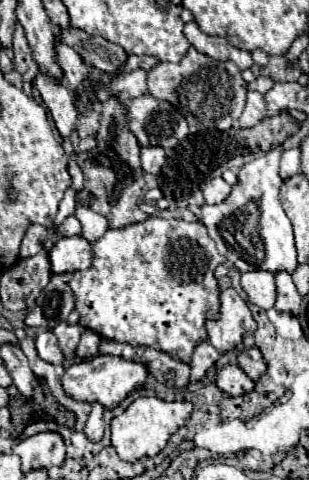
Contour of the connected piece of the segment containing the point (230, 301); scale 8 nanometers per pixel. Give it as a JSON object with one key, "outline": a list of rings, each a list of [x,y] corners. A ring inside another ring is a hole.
{"outline":[[[226,288],[220,292],[220,310],[218,318],[206,320],[208,340],[218,348],[218,352],[228,352],[242,344],[242,334],[252,332],[256,322],[250,314],[246,300],[234,290]]]}

